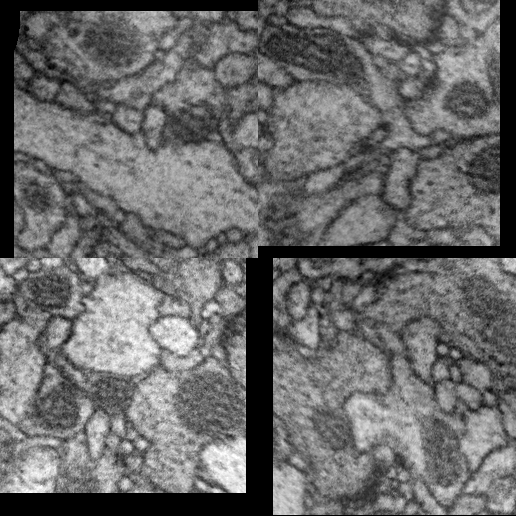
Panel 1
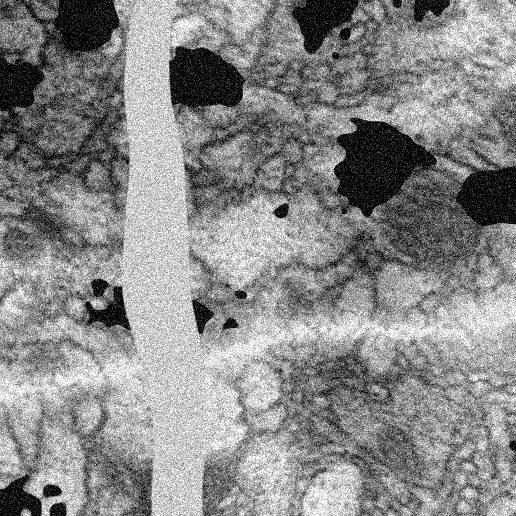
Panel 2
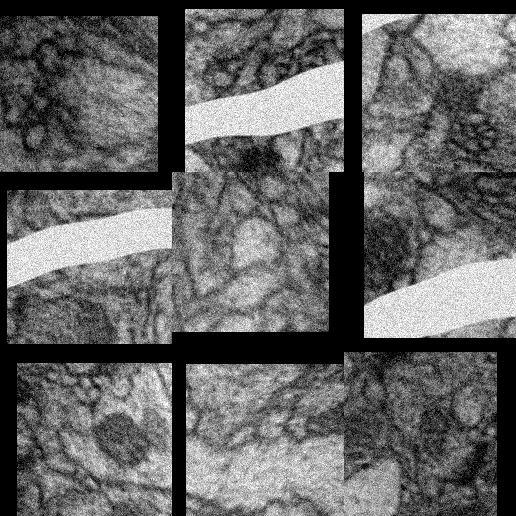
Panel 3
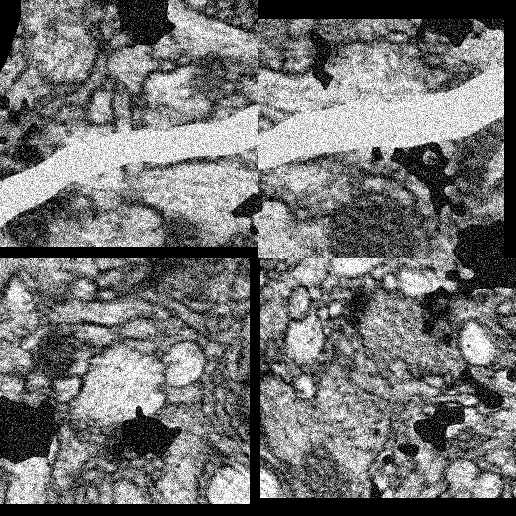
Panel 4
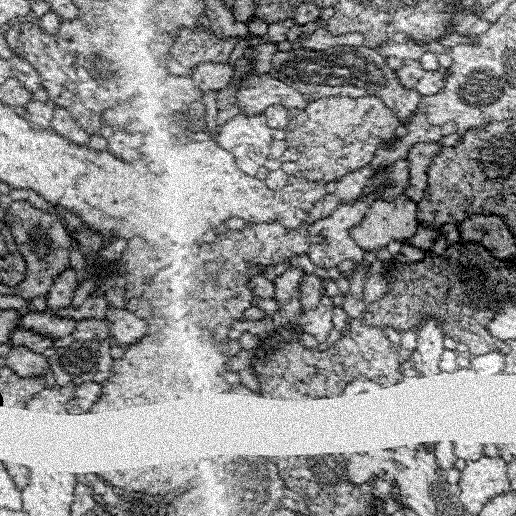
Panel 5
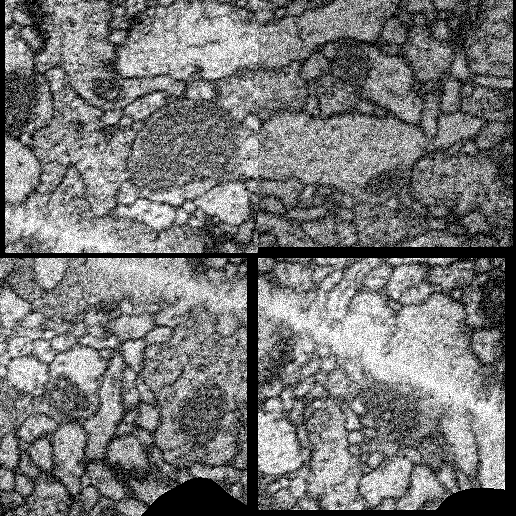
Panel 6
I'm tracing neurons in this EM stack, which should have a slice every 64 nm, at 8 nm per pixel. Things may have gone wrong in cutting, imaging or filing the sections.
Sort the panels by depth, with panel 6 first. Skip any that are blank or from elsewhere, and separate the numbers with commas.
6, 4, 2, 3, 5, 1

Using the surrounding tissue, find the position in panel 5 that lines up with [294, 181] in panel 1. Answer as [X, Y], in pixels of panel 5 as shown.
[326, 185]

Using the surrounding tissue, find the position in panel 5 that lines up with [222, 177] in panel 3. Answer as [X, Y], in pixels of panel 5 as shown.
[437, 367]

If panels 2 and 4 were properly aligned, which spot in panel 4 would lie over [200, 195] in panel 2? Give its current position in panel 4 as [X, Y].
[138, 116]

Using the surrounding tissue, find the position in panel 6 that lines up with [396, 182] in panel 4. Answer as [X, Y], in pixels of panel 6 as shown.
[176, 90]

